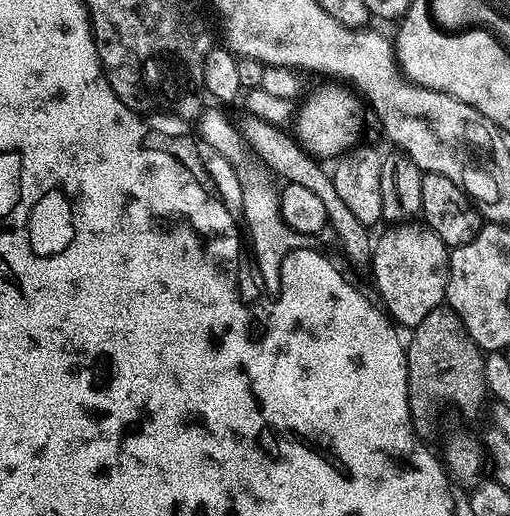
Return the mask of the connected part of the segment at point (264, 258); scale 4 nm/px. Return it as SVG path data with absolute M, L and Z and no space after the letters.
M251 178L243 186L243 222L246 237L247 234L251 237L251 250L255 253L255 262L259 265L259 274L263 277L264 284L271 289L271 292L278 291L285 273L283 261L286 260L287 254L293 253L294 250L306 252L312 249L312 235L297 232L289 228L289 224L285 224L279 211L279 195L276 187L271 187L263 178Z

